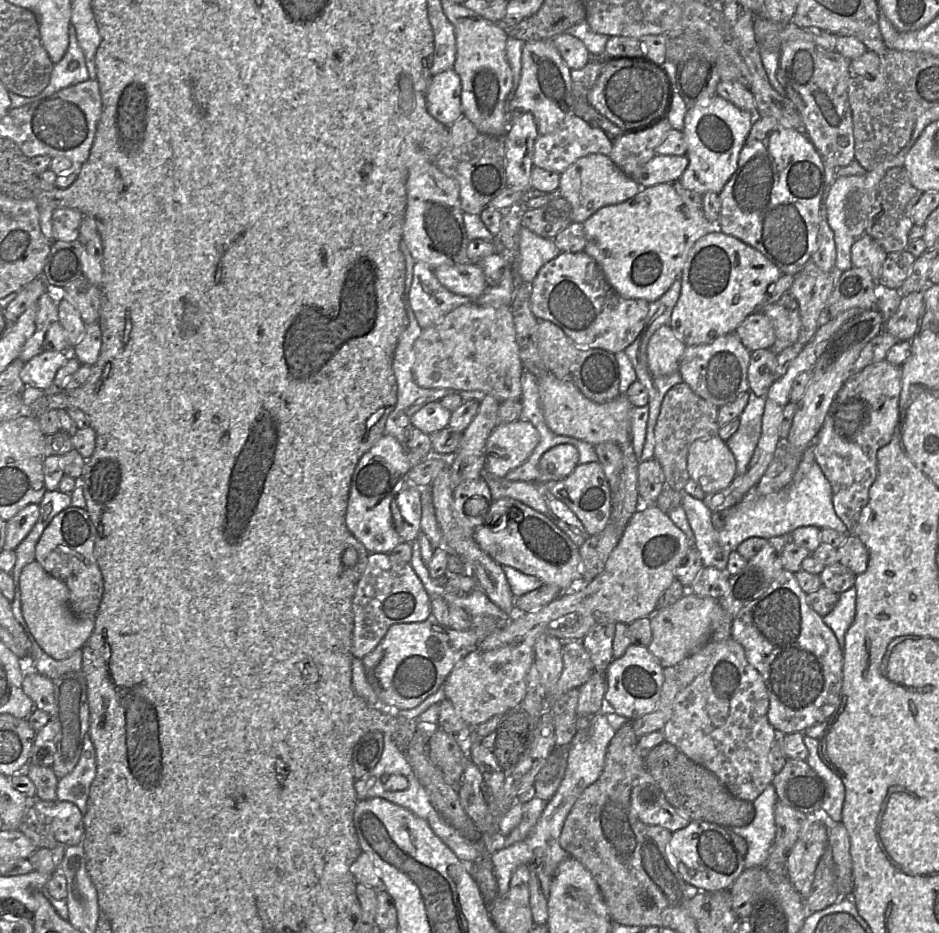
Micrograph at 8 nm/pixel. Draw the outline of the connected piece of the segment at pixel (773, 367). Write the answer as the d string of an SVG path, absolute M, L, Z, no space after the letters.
M760 349L751 352L748 367L749 392L766 397L772 384L779 378L776 353L771 349Z

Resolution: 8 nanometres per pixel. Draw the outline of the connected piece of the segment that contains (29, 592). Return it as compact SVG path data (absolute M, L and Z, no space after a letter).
M33 561L21 571L19 578L21 609L27 627L39 647L51 658L63 660L82 649L94 628L93 618L79 618L68 608L69 591L60 580L50 576Z

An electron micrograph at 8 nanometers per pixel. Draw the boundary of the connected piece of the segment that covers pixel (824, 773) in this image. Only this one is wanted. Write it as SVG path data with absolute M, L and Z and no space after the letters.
M804 735L803 740L809 752L806 762L826 784L822 816L829 823L840 823L845 800L844 784L841 778L821 759L819 755L819 740L807 735Z

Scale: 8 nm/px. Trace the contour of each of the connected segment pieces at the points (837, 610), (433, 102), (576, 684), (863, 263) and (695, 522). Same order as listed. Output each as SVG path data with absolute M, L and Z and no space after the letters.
M853 586L839 594L839 600L834 609L822 617L824 623L831 628L835 634L839 646L843 652L845 634L851 626L856 611L856 588Z
M453 68L432 75L426 103L428 112L446 126L462 117L461 80Z
M581 640L562 641L563 670L555 687L545 696L546 705L552 707L563 694L580 689L593 675L594 667Z
M868 234L861 236L851 247L851 262L854 267L864 268L877 281L887 253Z
M813 462L809 472L798 483L789 485L769 494L759 494L755 490L747 493L737 504L727 509L727 518L723 528L715 529L712 525L712 511L703 500L682 491L682 503L687 520L695 535L695 547L703 566L727 571L727 562L732 551L750 537L769 539L776 536L790 535L802 526L816 526L819 529L831 528L847 533L847 527L835 512L832 487L822 472L819 464Z

